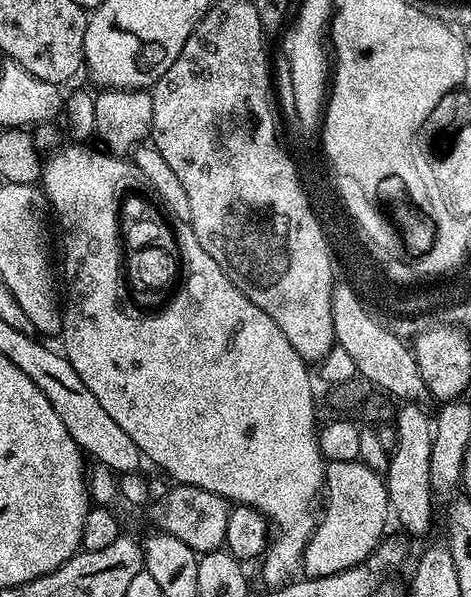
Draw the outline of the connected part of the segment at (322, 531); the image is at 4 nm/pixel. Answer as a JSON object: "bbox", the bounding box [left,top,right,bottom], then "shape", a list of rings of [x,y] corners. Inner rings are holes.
{"bbox":[303,459,389,578],"shape":[[[359,459],[332,461],[324,470],[324,505],[316,530],[304,549],[303,575],[308,578],[336,575],[364,562],[385,537],[389,521],[388,493],[383,475]]]}

